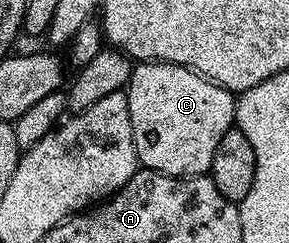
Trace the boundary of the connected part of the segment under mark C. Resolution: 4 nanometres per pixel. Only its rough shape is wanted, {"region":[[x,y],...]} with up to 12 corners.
{"region":[[137,62],[137,161],[212,171],[235,126],[230,91],[188,66]]}

